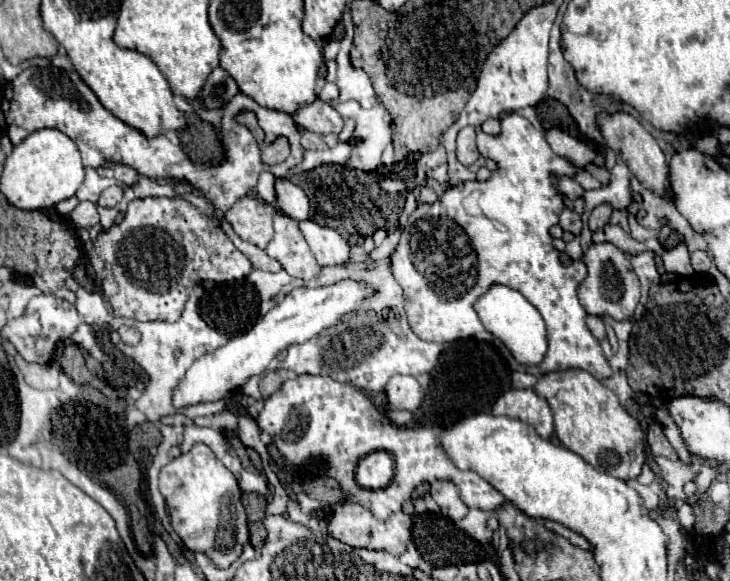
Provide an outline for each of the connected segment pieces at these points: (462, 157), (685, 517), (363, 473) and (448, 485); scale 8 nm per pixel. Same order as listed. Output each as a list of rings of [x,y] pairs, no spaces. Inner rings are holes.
[[[466,126],[460,130],[456,156],[464,166],[470,166],[480,158],[480,152],[476,148],[476,128],[474,126]]]
[[[684,502],[684,504],[678,508],[678,518],[680,518],[682,526],[690,532],[690,530],[692,530],[692,526],[694,526],[694,512],[692,512],[690,504],[686,504],[686,502]]]
[[[384,450],[364,456],[356,468],[356,482],[368,490],[386,488],[392,476],[394,476],[394,462],[392,456]]]
[[[433,482],[430,485],[430,494],[446,518],[462,520],[466,516],[468,508],[460,500],[460,494],[456,486],[452,486],[452,482]]]

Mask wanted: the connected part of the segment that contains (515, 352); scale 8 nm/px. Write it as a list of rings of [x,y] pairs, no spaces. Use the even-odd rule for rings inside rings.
[[[492,286],[480,302],[476,302],[478,316],[484,324],[484,328],[494,334],[502,344],[512,352],[512,356],[526,366],[540,364],[546,350],[548,350],[548,340],[546,340],[546,324],[540,316],[540,312],[516,290],[506,288],[506,286]]]

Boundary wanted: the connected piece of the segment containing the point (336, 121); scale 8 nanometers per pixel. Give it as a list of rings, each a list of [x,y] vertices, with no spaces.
[[[316,98],[312,104],[298,106],[292,114],[294,122],[316,134],[338,134],[342,130],[342,116],[324,100]]]

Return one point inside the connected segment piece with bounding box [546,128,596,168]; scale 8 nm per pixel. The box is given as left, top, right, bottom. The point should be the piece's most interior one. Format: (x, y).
(578, 152)

